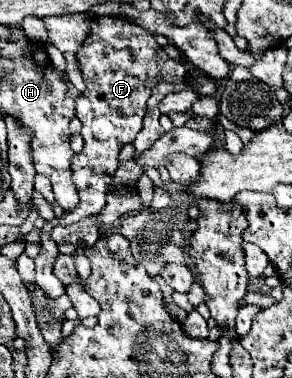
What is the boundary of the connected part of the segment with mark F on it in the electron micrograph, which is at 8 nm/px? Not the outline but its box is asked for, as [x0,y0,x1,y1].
[36,16,184,300]

